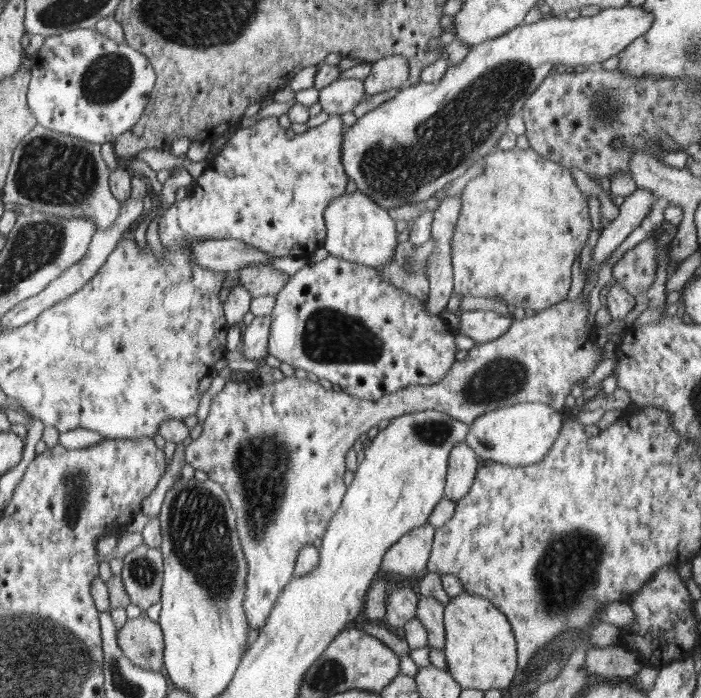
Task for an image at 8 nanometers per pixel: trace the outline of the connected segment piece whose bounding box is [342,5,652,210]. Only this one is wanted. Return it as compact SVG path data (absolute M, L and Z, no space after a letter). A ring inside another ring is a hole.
M644 5L605 8L596 15L576 19L551 16L531 24L522 23L506 35L472 46L460 64L447 66L438 82L403 86L392 99L374 107L354 125L345 126L342 166L348 178L356 183L357 190L376 200L383 208L390 210L426 201L448 182L458 178L452 174L460 174L460 170L466 172L494 152L498 140L507 131L510 116L522 111L522 104L534 94L553 66L561 70L579 70L603 63L619 55L628 44L632 44L632 40L648 32L650 26L652 12L644 11ZM402 196L410 196L410 200L402 204Z

